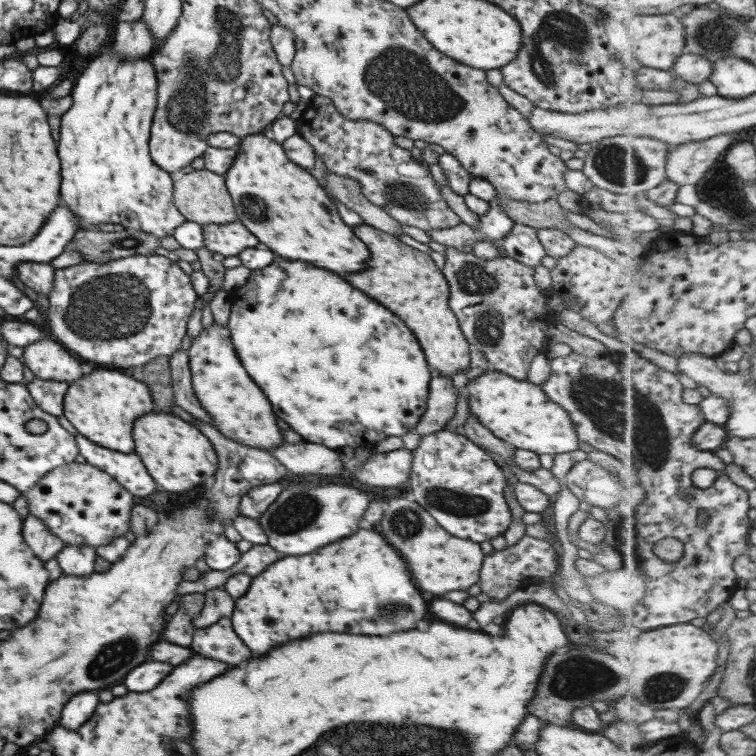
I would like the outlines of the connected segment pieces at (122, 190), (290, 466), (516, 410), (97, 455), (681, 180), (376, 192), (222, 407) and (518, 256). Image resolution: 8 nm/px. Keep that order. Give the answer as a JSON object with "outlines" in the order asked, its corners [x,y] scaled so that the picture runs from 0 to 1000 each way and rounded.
{"outlines":[[[[138,71],[122,78],[98,108],[99,112],[95,114],[91,124],[95,132],[94,140],[78,156],[81,172],[78,172],[75,206],[78,206],[78,212],[81,212],[81,265],[86,267],[86,272],[89,272],[94,280],[99,280],[99,283],[104,286],[104,299],[99,302],[99,304],[126,303],[127,296],[136,294],[136,296],[160,296],[164,303],[181,303],[187,307],[201,310],[208,315],[226,312],[230,302],[245,292],[245,287],[231,275],[228,266],[228,242],[231,233],[224,230],[221,226],[213,225],[206,217],[202,217],[197,204],[196,185],[208,130],[208,107],[202,86],[197,82],[197,75],[163,79],[161,77],[155,77],[155,74],[149,74],[149,71]]],[[[374,587],[358,595],[358,601],[388,627],[446,630],[448,624],[456,624],[448,601],[425,587]]],[[[647,488],[618,504],[614,513],[618,515],[619,548],[628,550],[652,577],[673,585],[681,594],[702,597],[709,602],[734,602],[765,593],[766,582],[753,549],[737,534],[724,529],[725,524],[721,524],[713,509],[681,503]]],[[[104,573],[98,575],[98,583],[112,612],[140,624],[176,656],[190,657],[202,651],[205,638],[197,632],[179,601],[160,601],[136,593]]],[[[980,173],[951,177],[944,183],[939,183],[931,187],[915,188],[914,190],[906,189],[903,193],[898,192],[893,194],[893,198],[888,198],[884,206],[884,235],[885,238],[894,241],[898,246],[922,243],[943,220],[946,214],[951,212],[954,204],[960,204],[966,197],[966,192],[975,187],[983,187],[988,181]]],[[[415,124],[389,165],[392,176],[411,192],[433,228],[471,238],[478,257],[526,295],[561,306],[586,304],[610,295],[583,259],[565,217],[549,213],[541,198],[522,192],[520,179],[503,164],[459,159],[444,147],[438,132]]],[[[287,431],[267,433],[263,442],[251,450],[246,463],[251,507],[258,526],[266,540],[275,548],[278,561],[292,573],[292,577],[306,581],[313,587],[344,595],[358,595],[374,587],[372,569],[364,561],[364,550],[348,519],[329,503],[319,479],[313,476],[304,448],[303,435]]],[[[677,295],[677,300],[669,310],[664,310],[664,327],[669,333],[668,340],[676,341],[708,354],[721,339],[718,327],[709,311],[709,303],[693,296]]]]}

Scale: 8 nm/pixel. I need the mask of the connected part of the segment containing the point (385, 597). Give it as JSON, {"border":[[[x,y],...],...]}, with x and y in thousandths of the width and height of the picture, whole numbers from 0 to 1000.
{"border":[[[472,701],[467,709],[451,712],[419,730],[403,735],[377,735],[356,746],[329,772],[324,788],[310,792],[306,828],[319,849],[337,865],[351,865],[356,857],[401,844],[419,836],[459,836],[483,841],[512,841],[517,836],[544,833],[562,815],[565,799],[557,783],[544,770],[536,743],[528,733],[493,701]]]}

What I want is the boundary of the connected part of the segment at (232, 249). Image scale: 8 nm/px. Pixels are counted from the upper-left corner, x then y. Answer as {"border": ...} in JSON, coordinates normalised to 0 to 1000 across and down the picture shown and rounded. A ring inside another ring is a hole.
{"border":[[[313,291],[300,296],[270,296],[267,316],[270,327],[295,340],[313,339],[323,328],[335,328],[340,323],[337,312],[329,310]]]}

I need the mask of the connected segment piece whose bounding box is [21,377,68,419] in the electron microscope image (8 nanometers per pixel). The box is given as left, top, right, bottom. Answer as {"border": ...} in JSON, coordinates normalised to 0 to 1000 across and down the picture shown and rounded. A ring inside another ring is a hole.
{"border":[[[46,499],[38,507],[34,504],[28,507],[33,508],[38,524],[57,545],[77,554],[82,548],[82,526],[90,512],[87,505],[54,503]]]}

